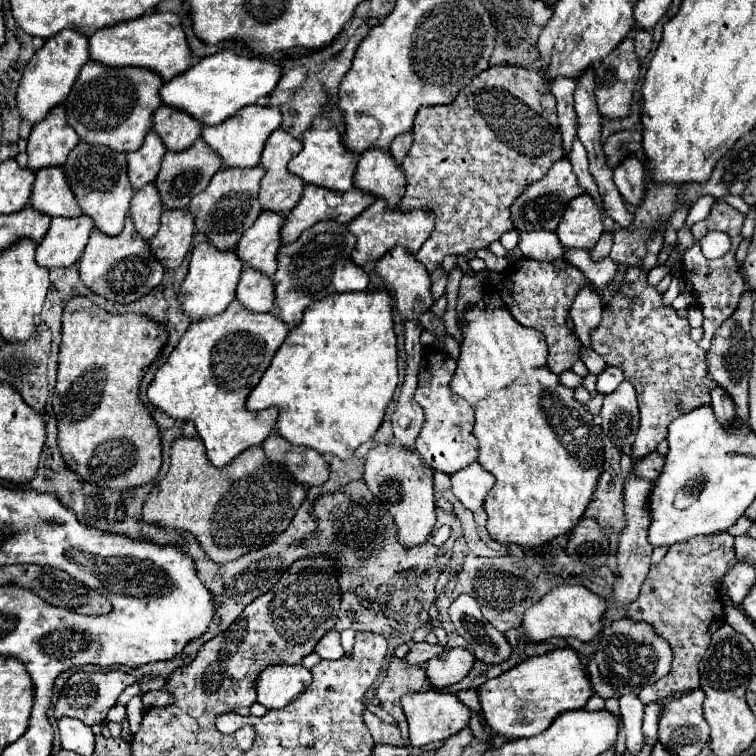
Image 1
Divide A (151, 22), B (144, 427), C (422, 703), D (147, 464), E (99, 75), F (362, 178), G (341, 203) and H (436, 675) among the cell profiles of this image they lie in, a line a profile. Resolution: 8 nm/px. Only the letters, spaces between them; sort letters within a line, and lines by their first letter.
A
B D
C
E
F
G
H

